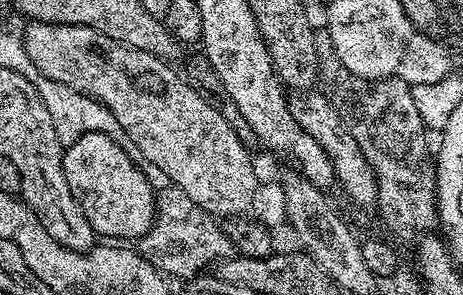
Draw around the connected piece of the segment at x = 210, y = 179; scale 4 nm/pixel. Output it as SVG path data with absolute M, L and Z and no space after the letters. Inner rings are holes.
M31 22L22 29L25 54L29 54L29 62L45 74L53 82L61 82L61 86L69 86L69 90L77 90L82 96L93 98L105 105L117 118L121 130L129 134L133 146L154 162L160 170L169 174L174 187L185 190L201 210L216 218L239 218L251 212L251 198L257 187L255 168L251 165L252 153L242 145L241 139L233 132L232 127L222 117L216 105L210 104L190 88L186 79L171 69L168 61L149 54L145 50L130 48L119 44L113 38L105 38L97 30L89 26L76 24L40 24Z

